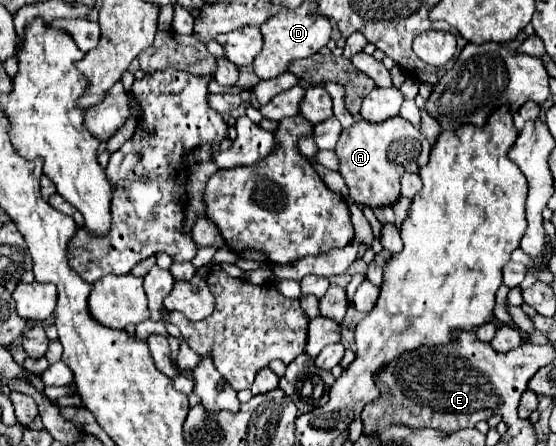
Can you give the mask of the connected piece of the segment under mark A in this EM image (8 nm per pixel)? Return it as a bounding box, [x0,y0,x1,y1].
[336,115,432,209]

